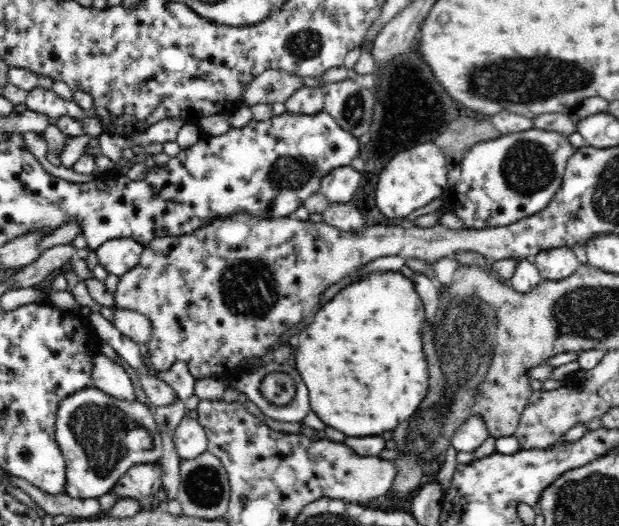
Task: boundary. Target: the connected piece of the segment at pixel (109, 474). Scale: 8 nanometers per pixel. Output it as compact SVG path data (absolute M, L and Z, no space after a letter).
M95 386L84 387L82 391L76 391L74 395L68 396L58 407L55 421L55 438L60 446L64 460L66 461L65 467L65 493L74 499L98 499L101 495L104 495L111 490L112 486L115 486L116 480L125 474L125 471L129 469L134 463L156 463L160 462L162 457L163 445L160 437L160 433L156 431L156 425L152 419L151 408L144 408L138 401L134 403L128 403L127 401L120 401L119 399L112 399L109 395L106 395L103 391L100 391Z

